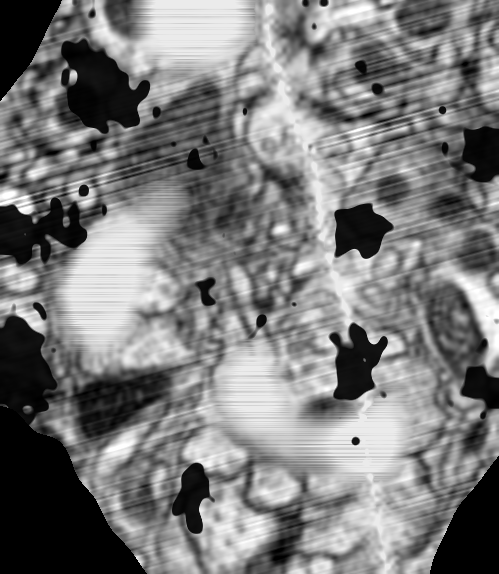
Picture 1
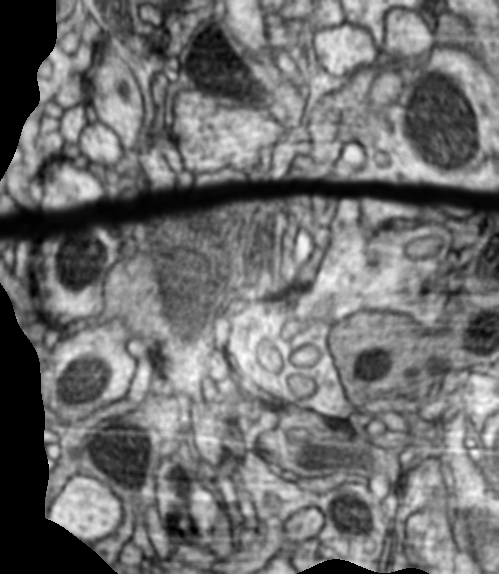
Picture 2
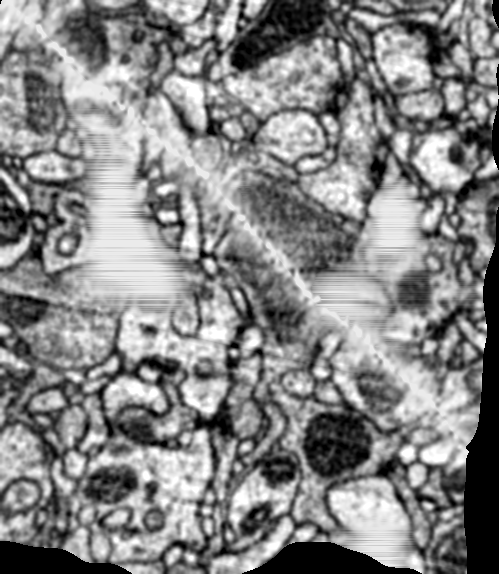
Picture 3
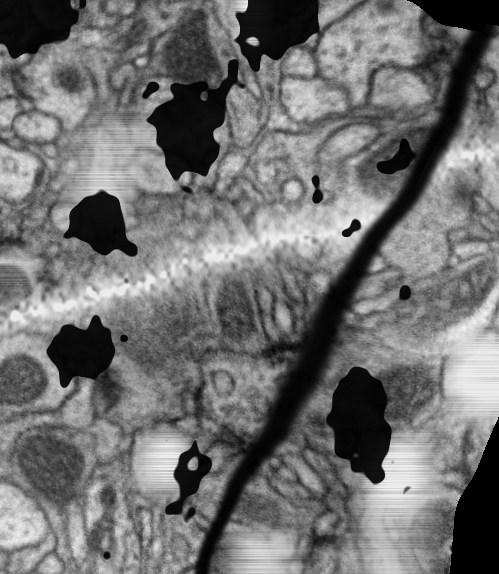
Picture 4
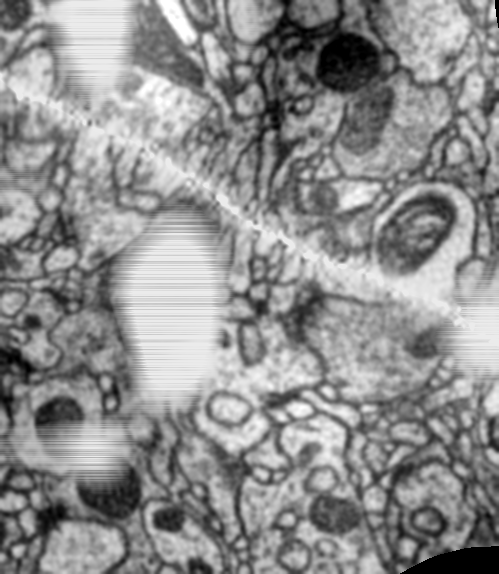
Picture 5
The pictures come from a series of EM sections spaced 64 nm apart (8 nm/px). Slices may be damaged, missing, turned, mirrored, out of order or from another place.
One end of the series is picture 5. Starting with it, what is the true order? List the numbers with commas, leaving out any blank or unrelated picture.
5, 3, 1, 2, 4

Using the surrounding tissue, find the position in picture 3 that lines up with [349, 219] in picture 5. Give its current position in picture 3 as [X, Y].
[50, 196]

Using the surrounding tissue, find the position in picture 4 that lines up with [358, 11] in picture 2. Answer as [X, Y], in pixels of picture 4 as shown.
[338, 67]

